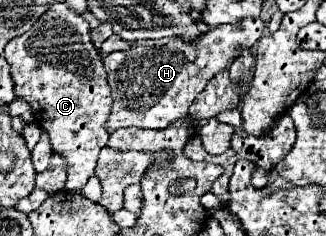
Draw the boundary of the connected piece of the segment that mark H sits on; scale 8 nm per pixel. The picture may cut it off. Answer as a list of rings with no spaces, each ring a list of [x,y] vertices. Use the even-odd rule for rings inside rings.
[[[242,19],[234,25],[222,25],[204,33],[196,43],[178,41],[172,37],[162,47],[132,43],[130,53],[110,53],[104,57],[108,85],[112,89],[112,113],[106,121],[106,131],[114,133],[122,127],[166,129],[176,119],[188,115],[188,107],[198,93],[204,91],[210,77],[228,69],[230,61],[238,57],[242,47],[252,47],[264,33],[262,19]]]

